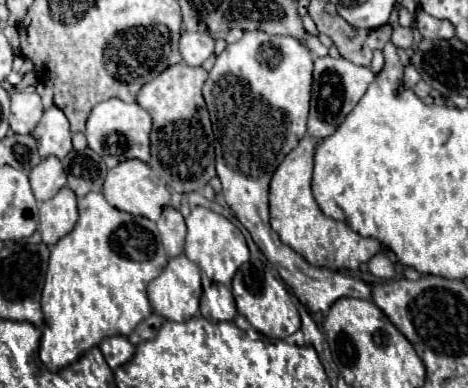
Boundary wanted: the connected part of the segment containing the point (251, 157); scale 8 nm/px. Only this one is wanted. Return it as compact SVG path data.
M246 31L240 41L226 45L204 83L204 101L214 127L216 173L222 181L222 195L238 221L250 231L254 243L266 255L300 303L312 313L326 313L340 297L370 299L370 285L344 273L314 267L300 253L290 249L270 227L268 185L280 161L306 135L308 103L312 85L310 51L294 37Z

